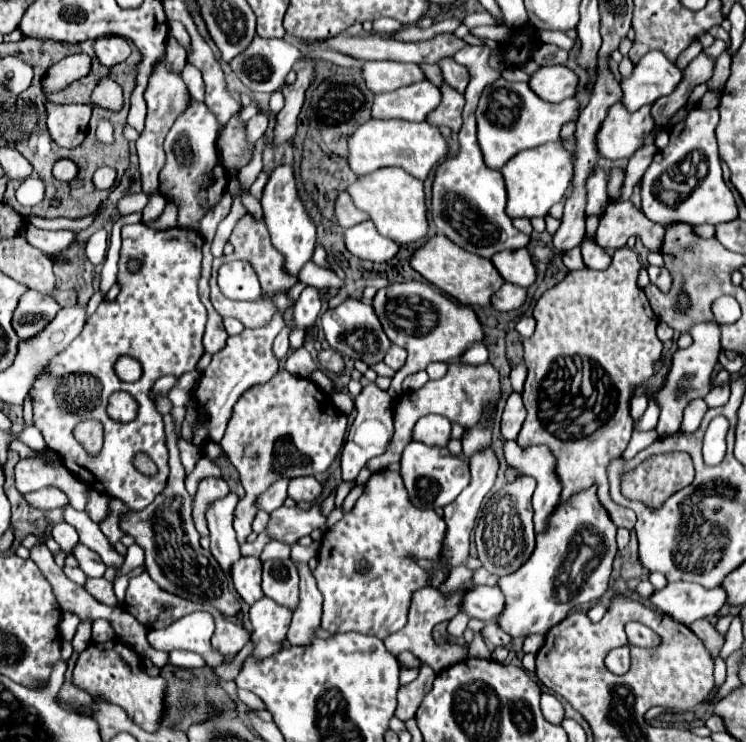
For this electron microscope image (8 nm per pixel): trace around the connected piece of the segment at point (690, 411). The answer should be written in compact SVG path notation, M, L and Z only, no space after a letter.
M695 399L693 403L689 403L689 407L685 409L685 415L683 415L683 423L681 423L681 431L683 433L693 433L697 431L697 427L701 425L701 419L707 411L707 405L703 399Z

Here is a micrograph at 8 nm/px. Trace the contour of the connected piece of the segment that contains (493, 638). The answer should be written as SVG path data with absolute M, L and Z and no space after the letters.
M495 621L486 624L482 634L485 640L489 641L495 647L506 646L512 639L511 636L507 636Z

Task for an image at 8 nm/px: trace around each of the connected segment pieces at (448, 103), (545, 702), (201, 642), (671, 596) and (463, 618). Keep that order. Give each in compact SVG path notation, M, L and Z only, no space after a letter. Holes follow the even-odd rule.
M449 85L441 87L441 95L443 95L441 105L427 117L427 121L431 125L437 125L437 127L447 125L453 133L459 133L459 129L463 125L461 111L463 111L463 105L465 105L465 97Z
M543 693L541 695L541 709L543 709L543 715L549 723L561 725L561 701L555 695Z
M205 611L189 613L165 629L149 629L147 641L161 651L171 649L187 649L201 653L209 665L219 665L223 661L221 653L211 649L211 637L215 624L212 615ZM201 625L201 627L199 627Z
M667 583L663 589L653 591L653 595L649 597L649 601L663 613L667 613L669 617L673 617L679 623L691 625L697 619L715 615L723 605L725 605L725 591L723 589L705 589L697 583Z
M465 613L457 614L449 621L447 627L448 632L456 637L462 636L467 629L469 619L470 617L465 615Z

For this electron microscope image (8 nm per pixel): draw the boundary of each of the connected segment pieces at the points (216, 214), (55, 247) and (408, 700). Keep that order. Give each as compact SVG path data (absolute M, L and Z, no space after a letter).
M225 193L223 199L221 199L221 203L219 203L211 213L207 213L207 215L203 217L203 221L201 221L201 231L199 231L199 233L201 233L205 239L213 239L217 225L229 215L229 209L231 209L231 197L229 197L229 193Z
M25 223L21 227L21 233L27 235L27 241L33 243L33 247L41 249L43 253L63 253L65 249L69 249L75 239L77 239L77 231L47 231L47 229L39 229L31 223Z
M421 663L421 665L419 665L419 677L417 677L413 683L403 685L403 687L399 689L399 695L397 695L399 705L397 705L395 715L397 715L401 721L409 721L409 719L415 717L415 711L419 709L423 697L427 695L429 687L433 685L433 679L435 679L435 671L433 671L429 665Z

